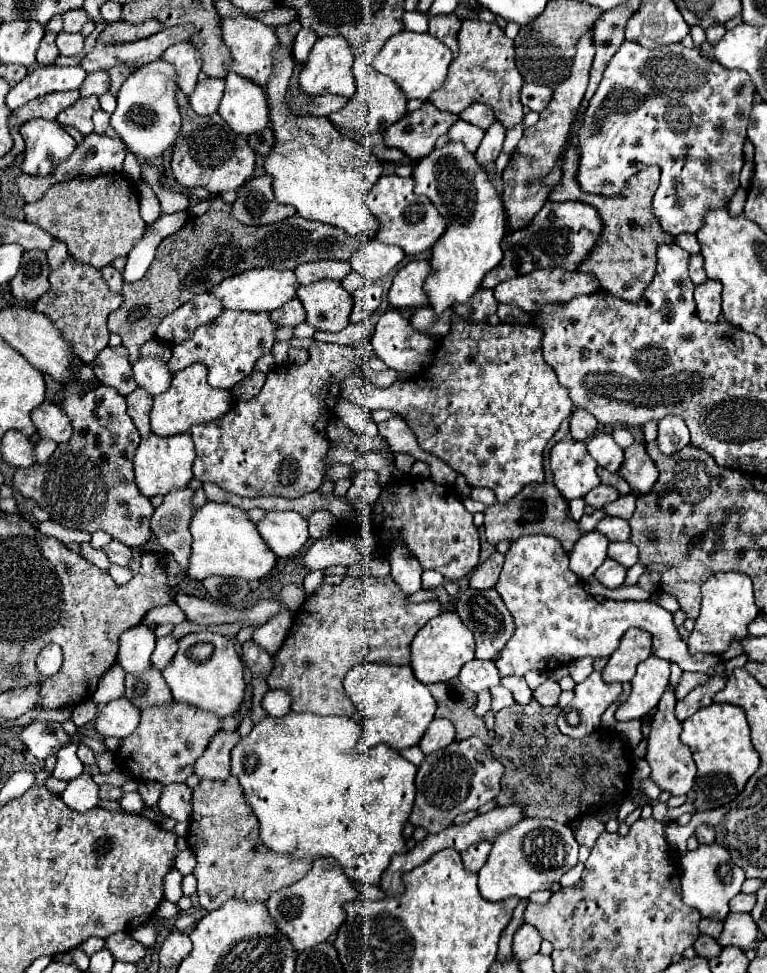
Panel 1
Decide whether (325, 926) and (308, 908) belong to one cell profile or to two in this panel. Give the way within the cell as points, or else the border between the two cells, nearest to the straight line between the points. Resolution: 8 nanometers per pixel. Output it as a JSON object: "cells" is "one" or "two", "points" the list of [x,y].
{"cells":"one","points":[[311,921]]}

